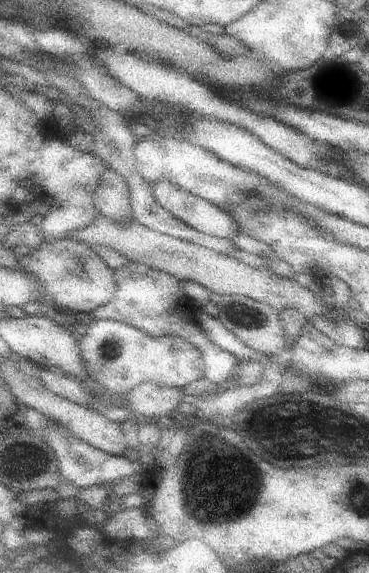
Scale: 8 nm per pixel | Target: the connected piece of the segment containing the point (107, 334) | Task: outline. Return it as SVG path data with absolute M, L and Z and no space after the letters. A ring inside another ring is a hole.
M94 319L89 325L87 333L79 338L79 346L87 367L88 377L100 382L117 394L128 395L136 385L148 381L158 385L178 387L182 390L188 383L192 383L196 379L202 379L202 377L206 378L207 367L201 351L183 337L153 336L127 323Z

